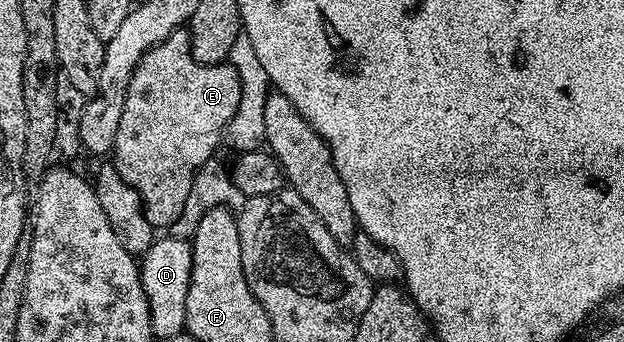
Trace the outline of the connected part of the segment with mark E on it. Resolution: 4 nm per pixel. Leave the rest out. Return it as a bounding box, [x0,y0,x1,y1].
[110,30,242,229]

